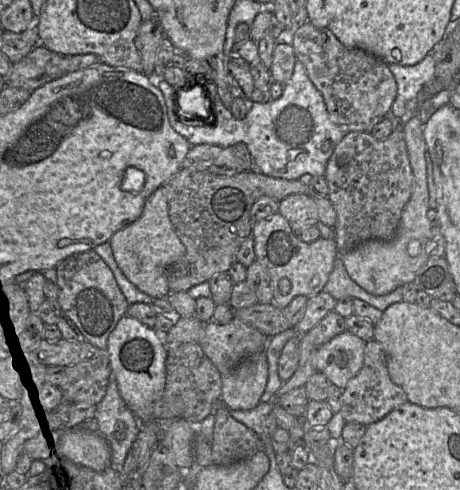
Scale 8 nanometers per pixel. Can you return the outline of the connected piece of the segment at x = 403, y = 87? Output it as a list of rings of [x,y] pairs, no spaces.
[[[432,53],[415,65],[388,64],[397,83],[397,95],[391,107],[394,119],[406,113],[408,101],[417,98],[425,83],[435,75],[436,62]]]

